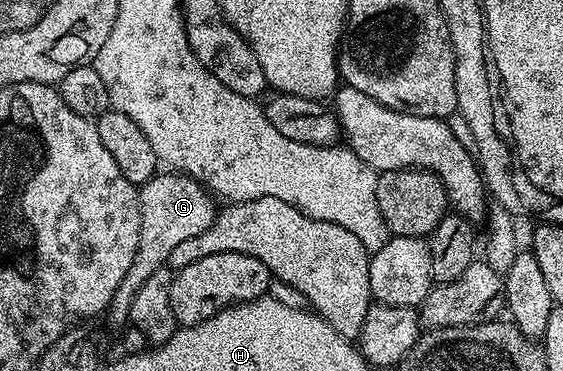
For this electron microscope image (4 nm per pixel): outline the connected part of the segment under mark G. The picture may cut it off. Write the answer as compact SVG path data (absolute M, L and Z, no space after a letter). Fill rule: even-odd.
M156 173L138 188L139 212L141 213L141 233L137 241L137 253L133 253L133 263L125 277L121 277L121 285L117 285L117 293L113 293L111 304L107 306L105 319L116 329L122 328L131 318L133 297L137 297L137 289L145 285L145 280L157 269L168 266L167 258L181 241L189 241L189 237L197 237L213 225L217 214L216 200L212 192L197 179L182 173Z

